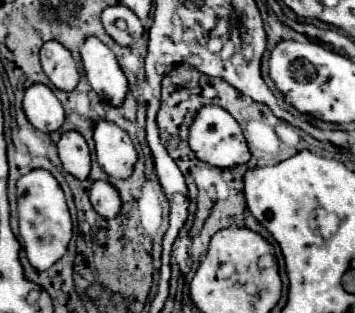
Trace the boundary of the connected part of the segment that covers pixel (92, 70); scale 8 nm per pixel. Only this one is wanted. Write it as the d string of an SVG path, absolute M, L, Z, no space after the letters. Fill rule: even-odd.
M89 37L81 47L85 75L93 91L109 105L119 107L125 101L129 83L121 71L115 53L95 37Z

